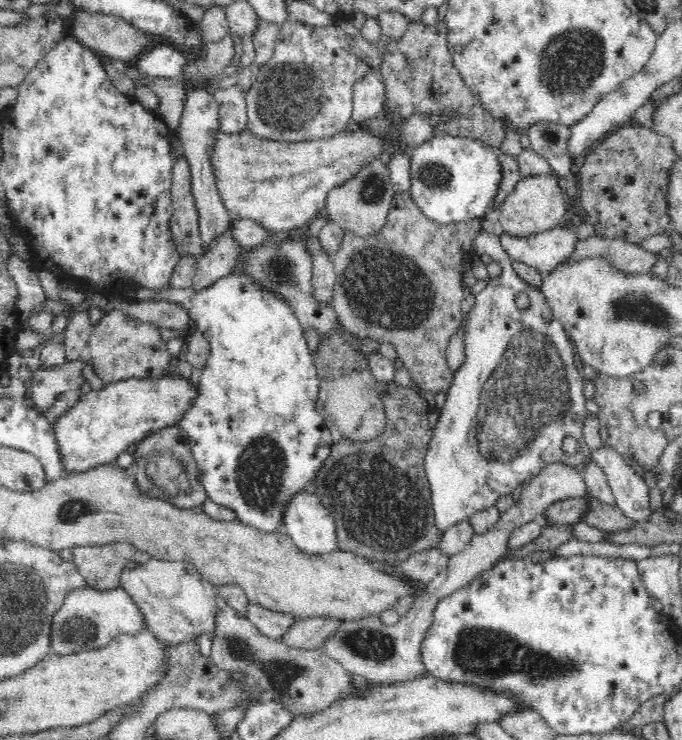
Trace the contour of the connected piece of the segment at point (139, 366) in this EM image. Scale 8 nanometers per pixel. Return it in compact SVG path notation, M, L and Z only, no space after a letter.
M108 311L91 330L87 355L105 383L126 378L158 378L171 369L173 356L166 345L160 330L153 324L134 317L124 318L120 311Z

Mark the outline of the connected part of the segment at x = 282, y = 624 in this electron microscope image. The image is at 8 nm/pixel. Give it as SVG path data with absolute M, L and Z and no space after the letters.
M250 603L246 615L247 621L253 623L260 630L260 633L268 639L280 640L299 621L298 617L264 608L257 603Z

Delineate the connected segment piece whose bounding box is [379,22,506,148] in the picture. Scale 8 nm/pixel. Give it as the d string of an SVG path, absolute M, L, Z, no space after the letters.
M410 22L407 31L399 39L391 38L386 45L379 75L386 86L389 109L395 117L408 119L417 113L438 113L443 109L452 109L452 111L458 111L462 118L441 126L442 133L475 139L496 148L499 148L505 139L504 127L482 107L480 100L468 90L458 70L454 68L452 55L446 45L446 23L440 24L438 28L426 30L421 22Z

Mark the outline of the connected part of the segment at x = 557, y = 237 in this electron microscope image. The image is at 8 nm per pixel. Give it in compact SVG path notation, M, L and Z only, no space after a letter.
M564 223L527 237L513 237L504 232L499 237L511 260L519 260L543 275L568 259L579 242L576 228Z

